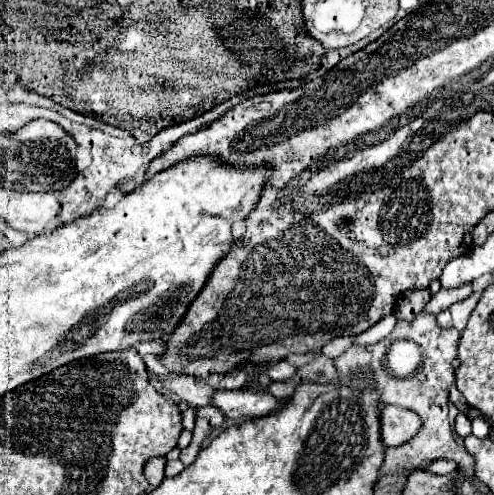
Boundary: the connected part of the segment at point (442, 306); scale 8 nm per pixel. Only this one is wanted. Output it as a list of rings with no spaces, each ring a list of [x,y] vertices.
[[[467,283],[467,285],[459,287],[459,289],[451,289],[451,291],[441,289],[437,295],[433,295],[433,297],[431,297],[431,301],[425,305],[425,309],[423,309],[423,311],[425,311],[425,313],[431,313],[431,315],[437,315],[437,313],[445,311],[449,305],[453,305],[453,303],[457,303],[457,301],[461,301],[461,299],[469,297],[471,293],[473,293],[471,283]]]

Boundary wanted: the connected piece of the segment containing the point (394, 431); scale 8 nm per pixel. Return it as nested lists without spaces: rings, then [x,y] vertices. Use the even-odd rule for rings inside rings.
[[[393,405],[379,407],[379,421],[381,421],[381,443],[385,447],[403,445],[421,427],[421,419],[413,411]]]

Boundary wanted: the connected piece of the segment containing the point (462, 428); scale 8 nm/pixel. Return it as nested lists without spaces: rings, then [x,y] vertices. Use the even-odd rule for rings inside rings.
[[[459,413],[459,415],[457,415],[457,419],[455,419],[455,431],[457,431],[457,435],[463,437],[463,439],[471,435],[471,421],[469,421],[469,417],[467,417],[465,413]]]

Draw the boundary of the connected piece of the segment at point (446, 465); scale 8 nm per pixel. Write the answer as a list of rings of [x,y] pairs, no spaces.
[[[431,461],[423,471],[429,471],[429,473],[435,473],[435,475],[445,475],[445,473],[451,473],[457,469],[457,463],[455,461]]]

